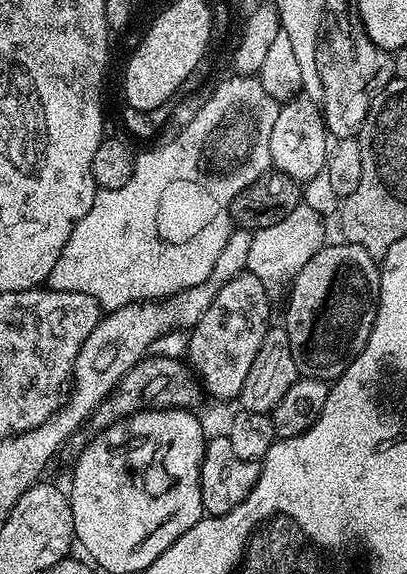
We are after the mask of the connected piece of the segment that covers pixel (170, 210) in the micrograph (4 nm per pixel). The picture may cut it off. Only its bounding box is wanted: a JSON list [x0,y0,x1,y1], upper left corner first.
[47,75,281,311]

